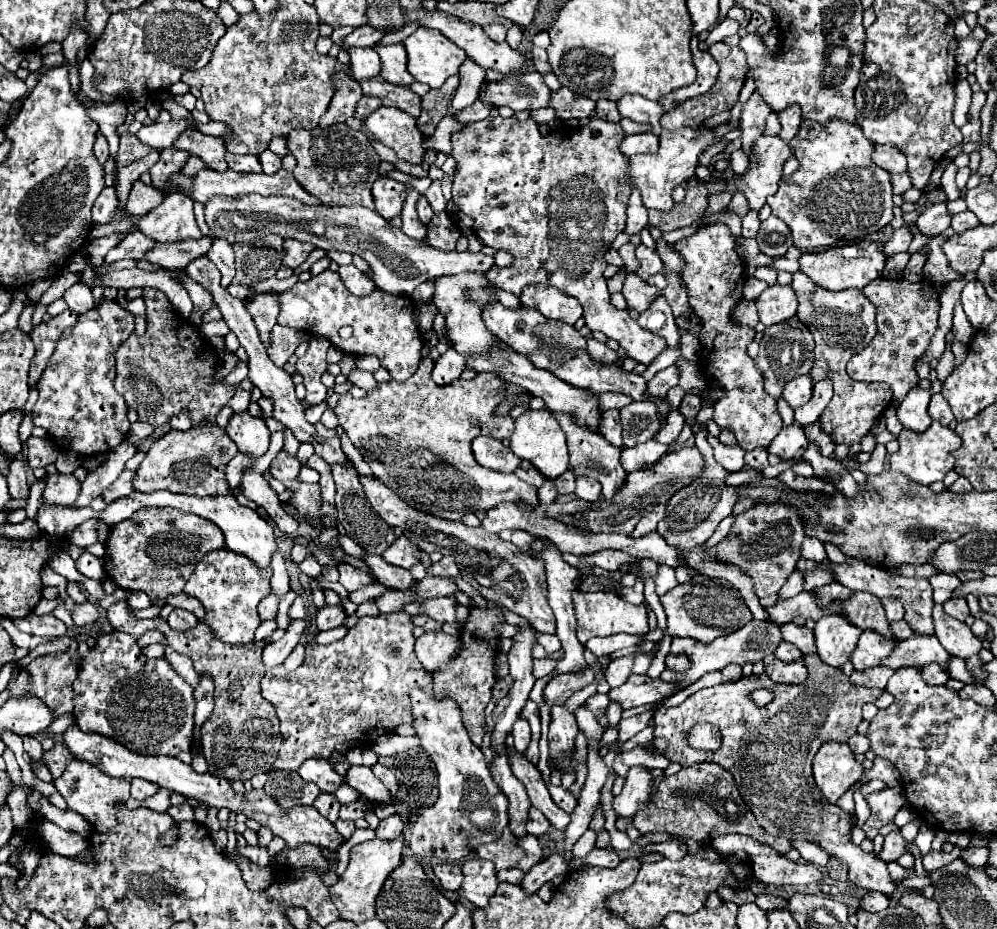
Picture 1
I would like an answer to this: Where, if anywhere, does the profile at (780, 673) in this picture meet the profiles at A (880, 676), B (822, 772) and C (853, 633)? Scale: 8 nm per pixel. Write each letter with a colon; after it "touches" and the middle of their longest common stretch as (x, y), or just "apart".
A: apart
B: apart
C: apart

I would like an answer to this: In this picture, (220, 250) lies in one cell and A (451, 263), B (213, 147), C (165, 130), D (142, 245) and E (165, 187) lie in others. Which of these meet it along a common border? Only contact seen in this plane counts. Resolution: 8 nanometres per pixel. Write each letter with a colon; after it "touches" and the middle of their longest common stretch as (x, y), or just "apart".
A: touches (223, 239)
B: apart
C: apart
D: apart
E: apart

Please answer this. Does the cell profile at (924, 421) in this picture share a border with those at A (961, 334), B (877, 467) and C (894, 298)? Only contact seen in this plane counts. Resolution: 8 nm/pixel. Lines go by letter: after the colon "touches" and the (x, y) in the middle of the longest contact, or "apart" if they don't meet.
A: apart
B: apart
C: touches (905, 396)

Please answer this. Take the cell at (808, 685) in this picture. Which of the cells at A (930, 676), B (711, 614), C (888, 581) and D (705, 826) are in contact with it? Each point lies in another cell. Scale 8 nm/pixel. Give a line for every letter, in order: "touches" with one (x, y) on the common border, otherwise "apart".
A: apart
B: apart
C: apart
D: touches (741, 798)

